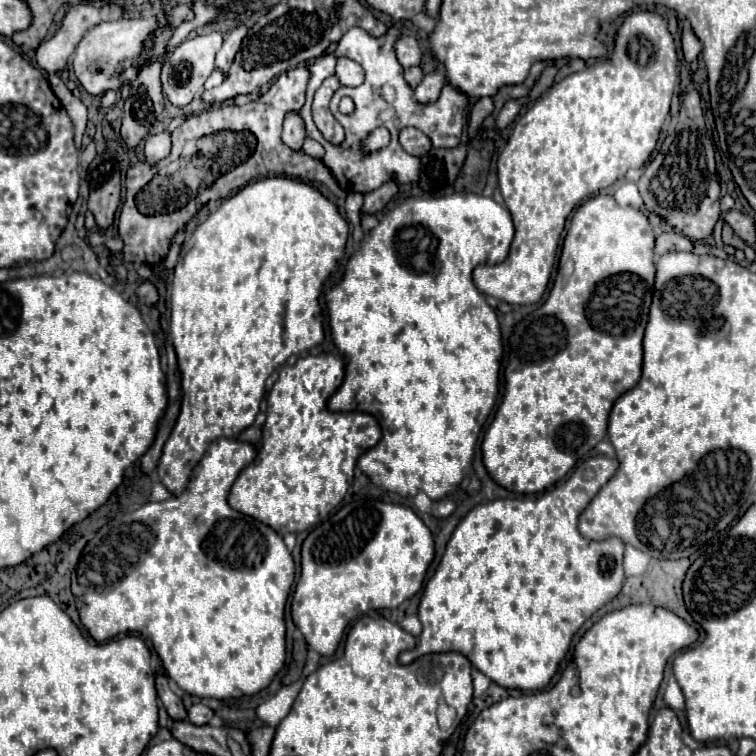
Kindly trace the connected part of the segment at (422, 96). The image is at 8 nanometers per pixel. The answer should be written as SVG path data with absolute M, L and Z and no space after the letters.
M432 72L432 74L424 76L422 82L420 82L420 84L416 86L416 90L414 90L414 100L416 100L418 104L436 102L444 84L446 84L444 72Z

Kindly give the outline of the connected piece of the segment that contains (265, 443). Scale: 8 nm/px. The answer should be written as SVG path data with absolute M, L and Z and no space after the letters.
M320 354L298 358L292 366L282 366L278 380L274 382L268 400L266 400L266 422L262 426L262 446L256 458L238 474L232 490L228 494L228 504L262 524L276 530L280 536L288 532L302 532L322 520L334 510L354 474L356 460L368 448L376 446L382 430L378 420L366 412L328 412L328 396L342 384L344 378L344 360L338 354Z

